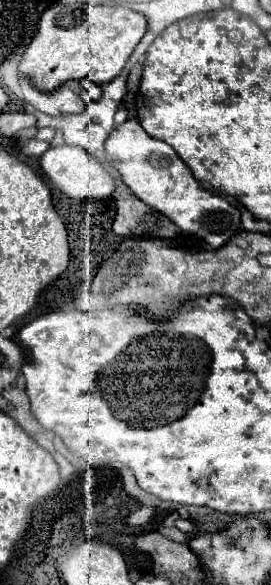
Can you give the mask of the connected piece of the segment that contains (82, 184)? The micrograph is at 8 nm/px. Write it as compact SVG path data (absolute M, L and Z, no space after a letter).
M62 144L62 146L50 148L42 154L40 164L42 164L42 170L46 172L46 176L50 178L50 182L58 190L62 190L68 198L74 198L74 200L106 200L112 196L112 192L116 188L114 178L106 172L106 168L80 146Z

